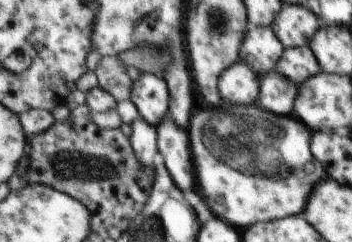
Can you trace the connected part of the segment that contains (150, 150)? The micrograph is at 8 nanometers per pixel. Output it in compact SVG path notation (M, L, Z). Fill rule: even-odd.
M141 117L132 121L130 129L132 129L132 135L129 141L135 151L136 159L139 159L140 165L144 167L154 167L160 158L156 128Z

